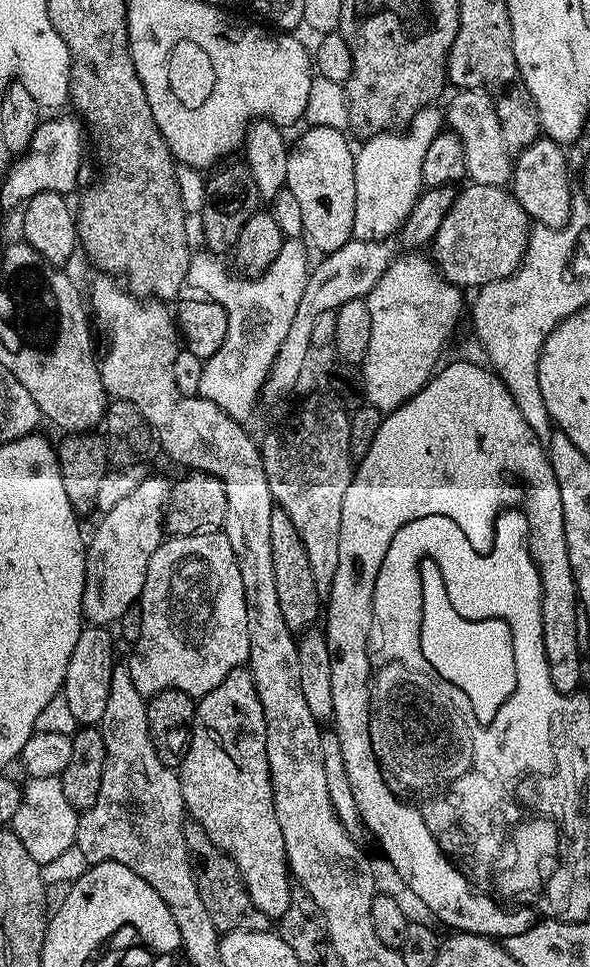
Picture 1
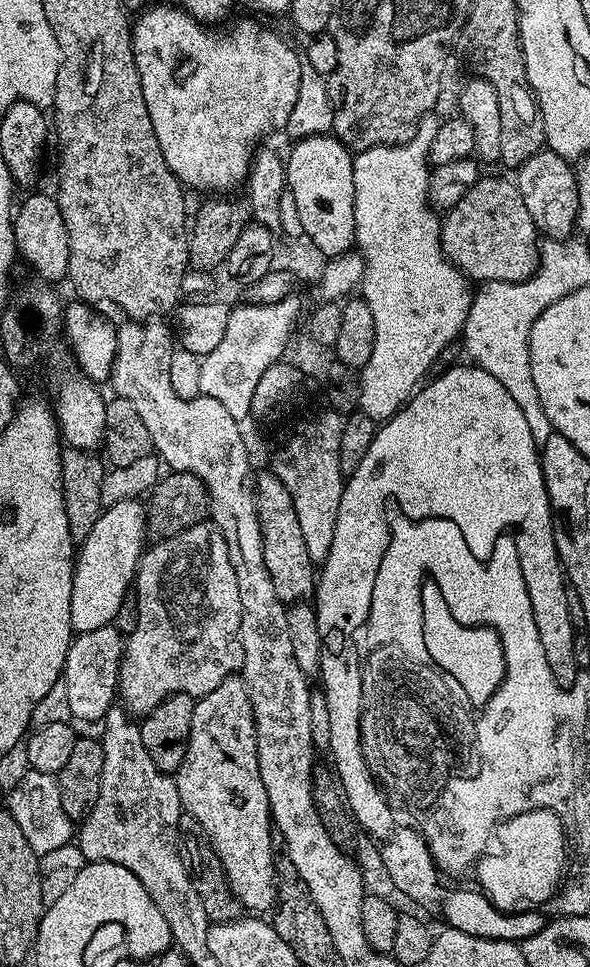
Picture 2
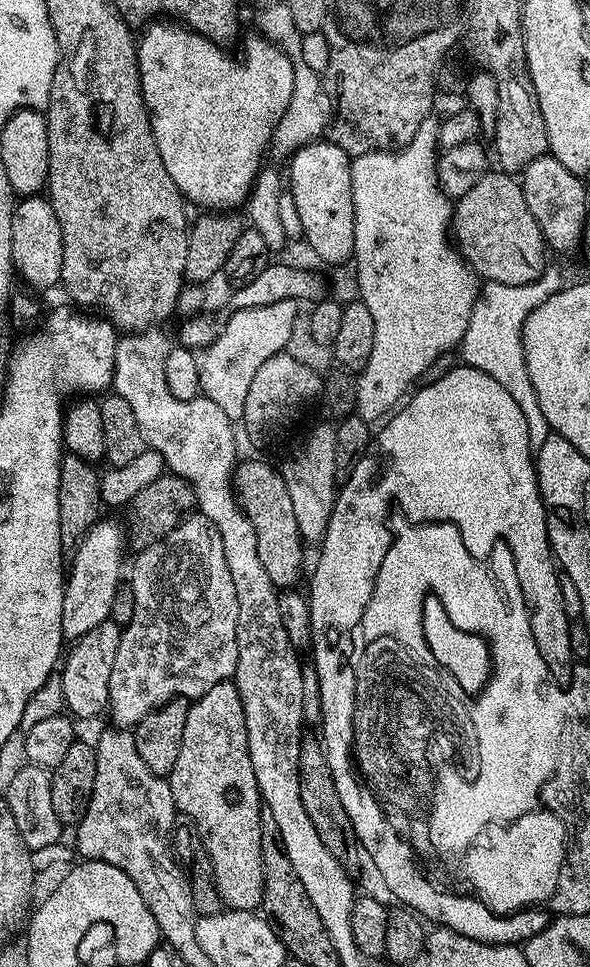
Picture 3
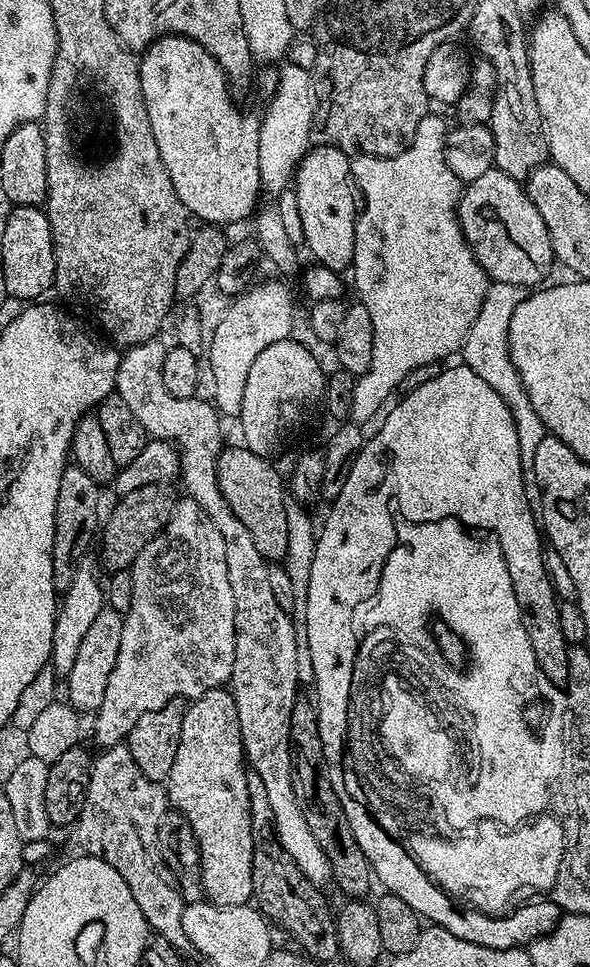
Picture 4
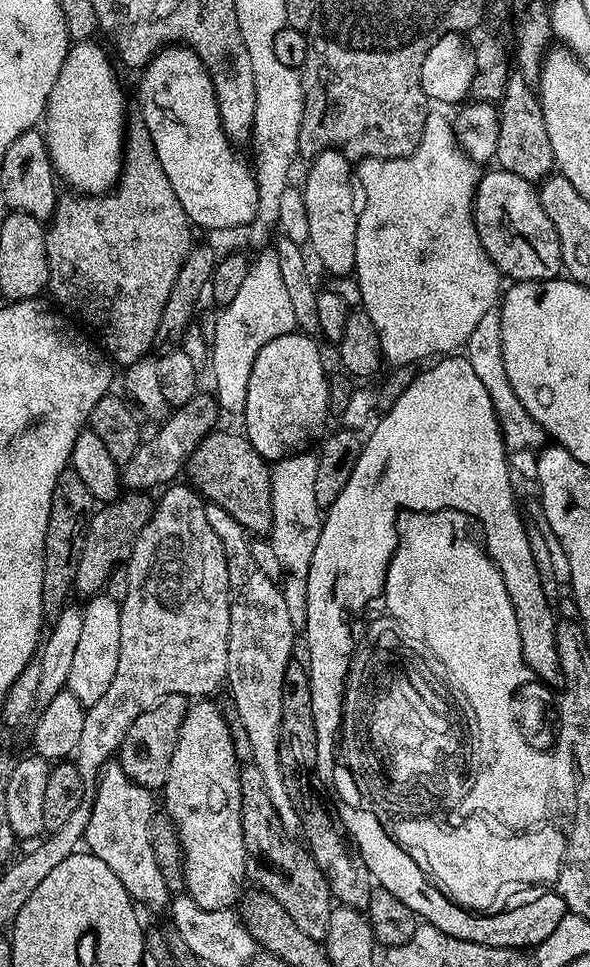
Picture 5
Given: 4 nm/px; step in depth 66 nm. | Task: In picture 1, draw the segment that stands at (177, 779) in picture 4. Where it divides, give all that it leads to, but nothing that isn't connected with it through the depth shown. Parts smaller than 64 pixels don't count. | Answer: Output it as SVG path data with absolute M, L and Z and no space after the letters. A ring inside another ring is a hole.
M247 667L230 670L210 694L199 697L196 717L192 719L192 737L178 775L187 815L200 823L216 848L232 857L244 879L250 902L269 914L275 913L275 908L283 909L290 900L284 889L284 883L290 880L290 872L286 867L282 830L274 810L272 779L266 758L266 718Z

